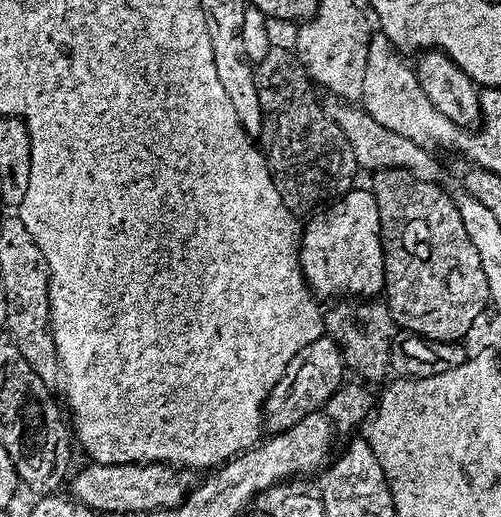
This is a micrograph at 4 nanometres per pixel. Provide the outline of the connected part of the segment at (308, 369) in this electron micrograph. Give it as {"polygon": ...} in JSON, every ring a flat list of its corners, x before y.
{"polygon":[[327,335,316,337,311,343,307,343,307,347,295,351,293,358,285,365,285,372,281,374,279,383,275,383,275,387,271,387,271,391,263,399,264,428,269,428,270,434,282,433,293,427,295,423,299,423,299,419,322,410,324,405,333,398,333,392,341,388,343,384,341,373,343,374,343,366,337,342]]}

